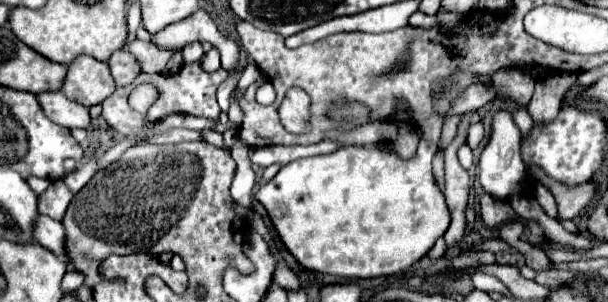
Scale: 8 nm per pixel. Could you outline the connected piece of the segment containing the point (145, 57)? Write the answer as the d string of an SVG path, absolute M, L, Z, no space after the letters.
M138 38L128 46L128 50L134 52L134 56L142 60L142 64L140 64L142 72L162 72L166 68L168 60L172 58L172 52L160 50L152 42L142 42Z

